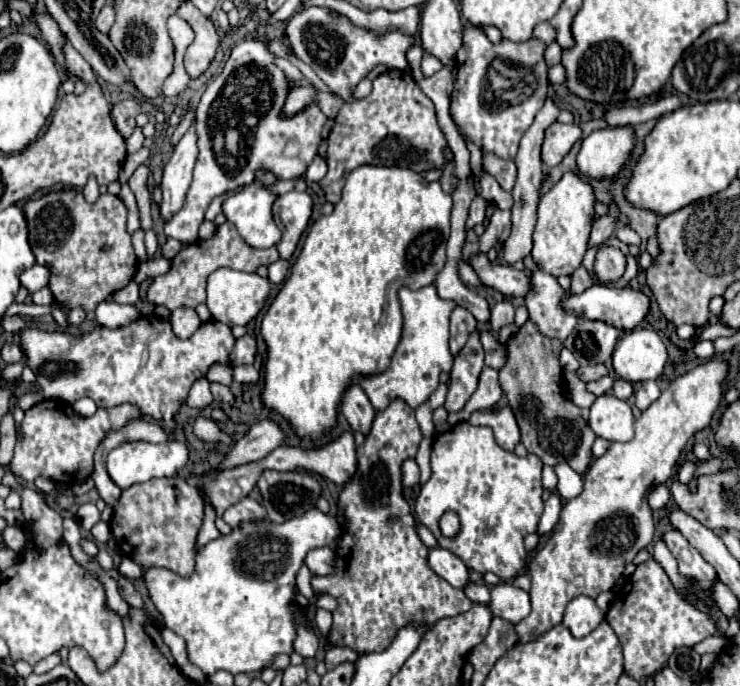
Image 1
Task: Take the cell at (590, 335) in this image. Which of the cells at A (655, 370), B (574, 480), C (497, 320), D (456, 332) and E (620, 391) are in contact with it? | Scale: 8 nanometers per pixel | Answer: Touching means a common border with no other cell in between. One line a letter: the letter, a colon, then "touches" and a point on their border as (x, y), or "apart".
A: touches (615, 344)
B: apart
C: apart
D: apart
E: apart

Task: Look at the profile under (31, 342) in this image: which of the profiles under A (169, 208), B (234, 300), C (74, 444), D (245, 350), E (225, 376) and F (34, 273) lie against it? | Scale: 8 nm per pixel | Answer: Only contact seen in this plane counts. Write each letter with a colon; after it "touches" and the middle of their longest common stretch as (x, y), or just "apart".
A: apart
B: touches (221, 322)
C: touches (120, 405)
D: touches (231, 352)
E: touches (216, 363)
F: apart

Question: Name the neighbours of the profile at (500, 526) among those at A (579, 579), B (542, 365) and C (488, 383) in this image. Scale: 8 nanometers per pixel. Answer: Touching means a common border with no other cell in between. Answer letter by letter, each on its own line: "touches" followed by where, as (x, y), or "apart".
A: touches (527, 562)
B: touches (537, 457)
C: touches (459, 421)

